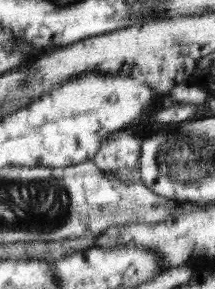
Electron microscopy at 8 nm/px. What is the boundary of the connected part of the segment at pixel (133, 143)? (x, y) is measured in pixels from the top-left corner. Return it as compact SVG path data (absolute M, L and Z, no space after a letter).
M125 129L106 137L93 161L108 174L122 181L134 181L134 167L140 160L142 138L127 134Z

